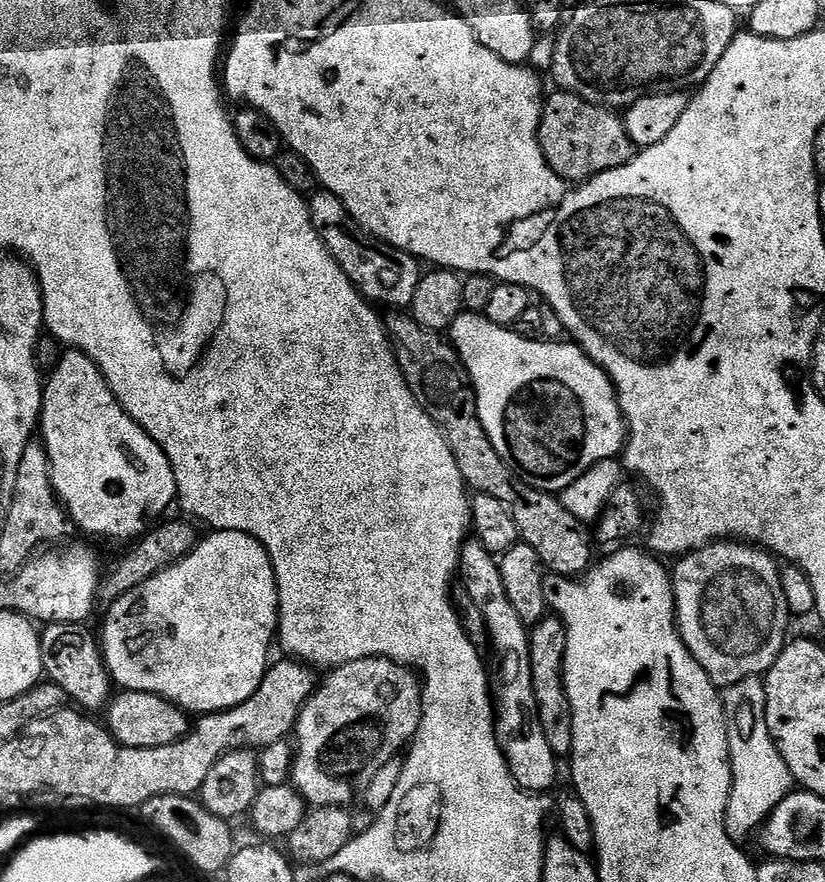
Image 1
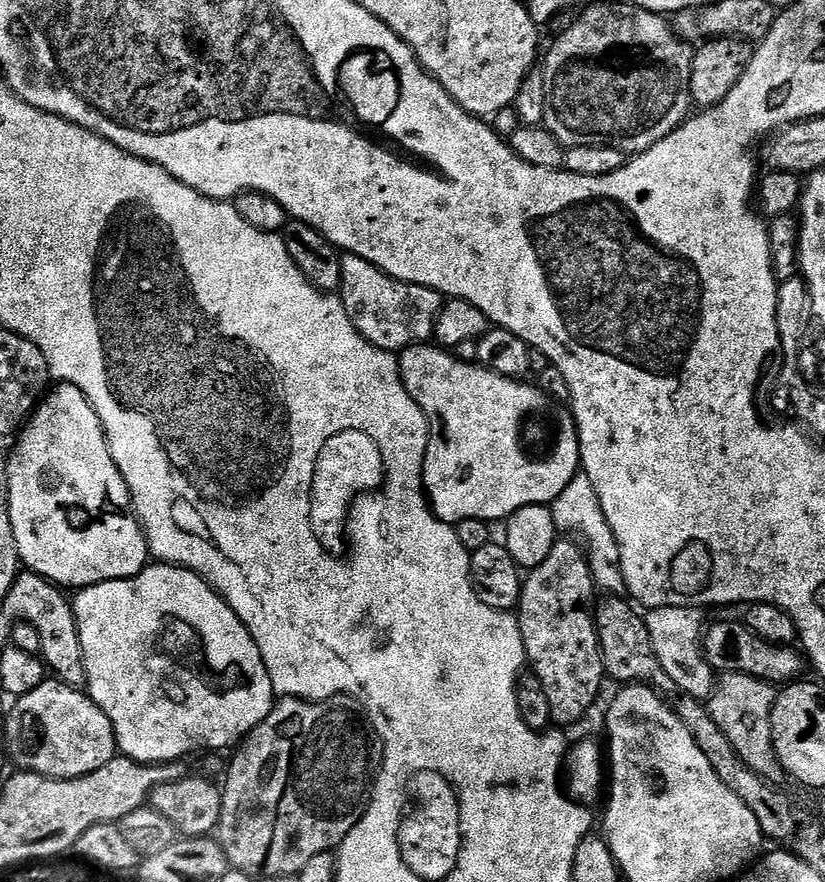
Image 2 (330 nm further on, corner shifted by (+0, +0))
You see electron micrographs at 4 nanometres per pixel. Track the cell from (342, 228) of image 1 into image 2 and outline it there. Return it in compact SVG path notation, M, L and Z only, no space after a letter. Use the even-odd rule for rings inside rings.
M341 255L342 282L338 289L340 301L350 314L350 322L362 338L387 352L401 353L413 344L423 344L433 339L436 319L440 316L442 297L433 288L402 282L388 276L366 258Z

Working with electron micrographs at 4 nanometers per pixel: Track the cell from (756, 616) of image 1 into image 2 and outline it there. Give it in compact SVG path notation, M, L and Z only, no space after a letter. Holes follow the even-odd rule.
M653 608L646 616L650 642L662 670L666 670L670 678L674 678L683 695L697 698L711 697L718 679L717 673L713 672L708 661L704 659L704 616L705 613L698 608Z

